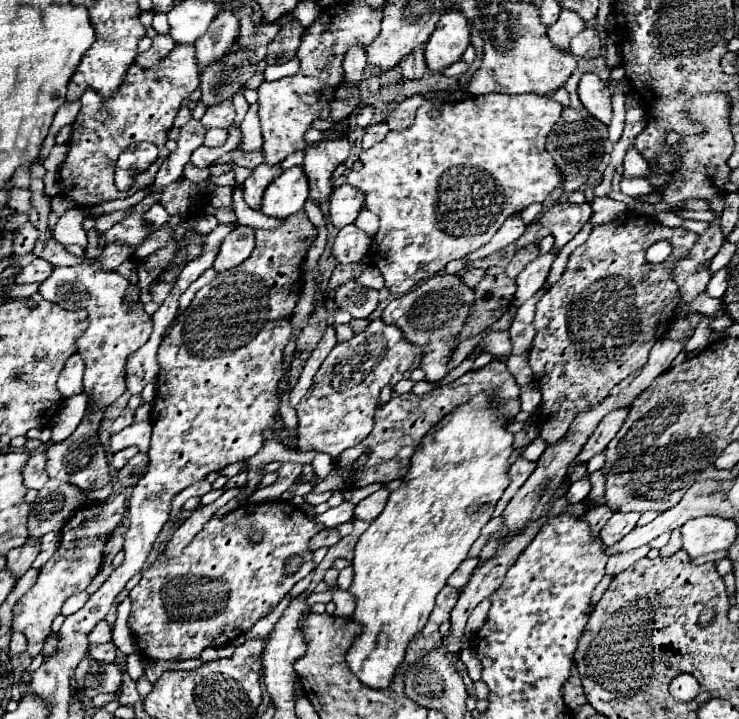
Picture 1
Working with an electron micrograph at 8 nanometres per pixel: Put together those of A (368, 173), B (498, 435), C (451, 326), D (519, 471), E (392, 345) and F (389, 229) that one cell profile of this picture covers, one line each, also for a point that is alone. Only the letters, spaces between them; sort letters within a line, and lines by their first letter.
A F
B
C
D
E

